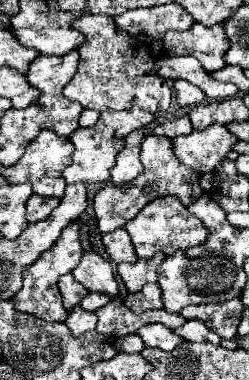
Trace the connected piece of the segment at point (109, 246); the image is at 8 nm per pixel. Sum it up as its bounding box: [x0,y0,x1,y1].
[102,228,136,264]

